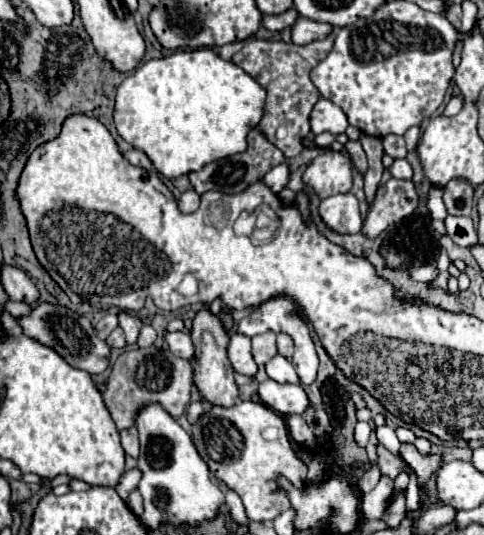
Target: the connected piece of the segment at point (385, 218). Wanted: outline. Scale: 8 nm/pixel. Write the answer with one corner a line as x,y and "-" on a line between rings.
388,179
376,193
368,219
364,221
364,233
368,237
378,237
388,225
412,215
418,201
418,191
410,179

